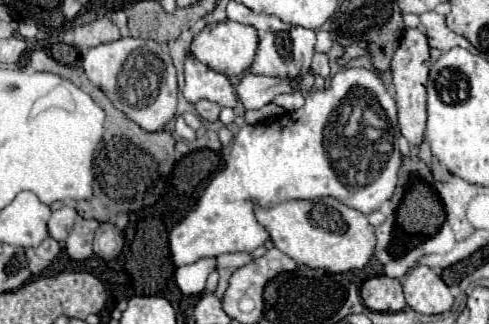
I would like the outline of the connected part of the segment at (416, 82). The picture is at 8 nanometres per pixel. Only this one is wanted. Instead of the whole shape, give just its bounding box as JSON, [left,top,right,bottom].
[391,28,431,148]

